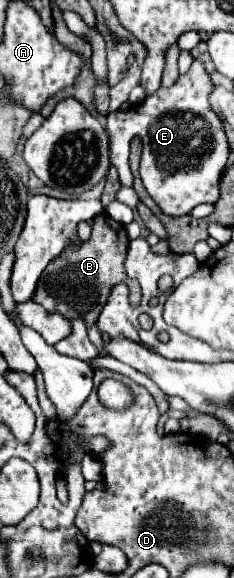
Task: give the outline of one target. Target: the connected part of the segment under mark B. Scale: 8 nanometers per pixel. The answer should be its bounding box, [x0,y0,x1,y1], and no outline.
[33,211,127,329]

